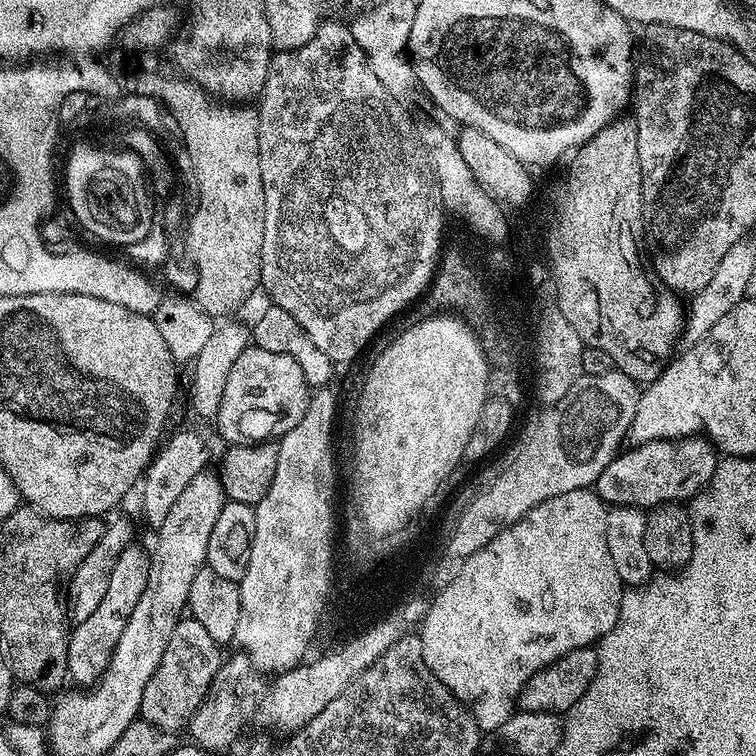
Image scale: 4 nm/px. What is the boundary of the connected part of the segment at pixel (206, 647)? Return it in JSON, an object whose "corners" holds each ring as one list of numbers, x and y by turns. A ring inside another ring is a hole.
{"corners":[[181,618,178,626,174,626,174,634,170,634,170,642,166,642,158,670,154,670,150,682,146,682,146,690,142,690,140,716,143,720,167,732,179,733,210,695,212,681,222,663,220,652,221,645,210,638,197,620]]}

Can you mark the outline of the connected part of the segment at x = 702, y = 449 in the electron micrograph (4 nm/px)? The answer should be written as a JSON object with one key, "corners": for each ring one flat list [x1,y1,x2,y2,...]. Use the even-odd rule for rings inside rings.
{"corners":[[700,434,684,436,680,440,647,440,644,444,632,448,630,452,629,450,621,451,595,482,594,491,609,506,628,504,631,508,651,510,659,508,662,504,691,501,699,492,707,488,718,467,716,445]]}

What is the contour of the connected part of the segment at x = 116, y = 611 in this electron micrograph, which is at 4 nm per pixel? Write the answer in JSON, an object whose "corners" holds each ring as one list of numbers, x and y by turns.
{"corners":[[133,542,126,550,122,550,122,554,118,554,118,562,114,562,114,572,110,574,110,586,106,586,106,598,98,602,98,610,94,610,90,618,79,621,71,629,68,637,68,674,71,683,80,684,76,686,91,686,99,680,112,661,112,651,134,606,138,606,140,595,146,590,150,556,138,544]]}

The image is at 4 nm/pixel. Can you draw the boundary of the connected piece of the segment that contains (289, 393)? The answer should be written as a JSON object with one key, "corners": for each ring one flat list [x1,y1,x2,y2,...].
{"corners":[[250,346,241,354,238,362,230,366,230,374,226,374,226,386,222,386,222,402,216,411,214,425,216,424,217,430,220,431,221,438,229,440,227,443,232,446,272,442,284,436,294,426,298,426,298,422,302,422,309,399,310,389,306,382,306,374,302,374,302,366,298,366,294,358]]}

